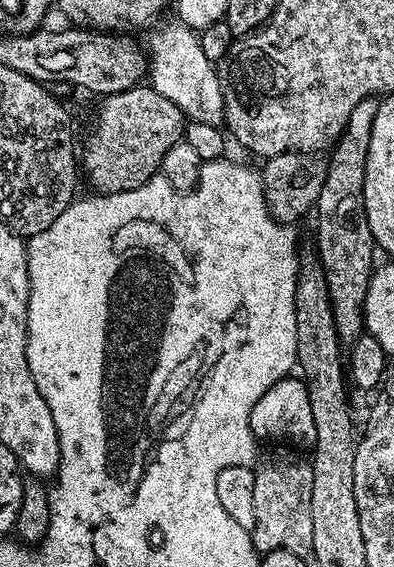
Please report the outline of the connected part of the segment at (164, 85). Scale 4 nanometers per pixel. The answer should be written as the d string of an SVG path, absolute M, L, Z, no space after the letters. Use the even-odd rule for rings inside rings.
M171 21L171 25L163 29L155 28L155 33L150 37L149 52L152 56L148 61L149 84L160 91L164 99L172 99L187 120L219 126L225 120L221 76L200 47L199 36L181 21Z

